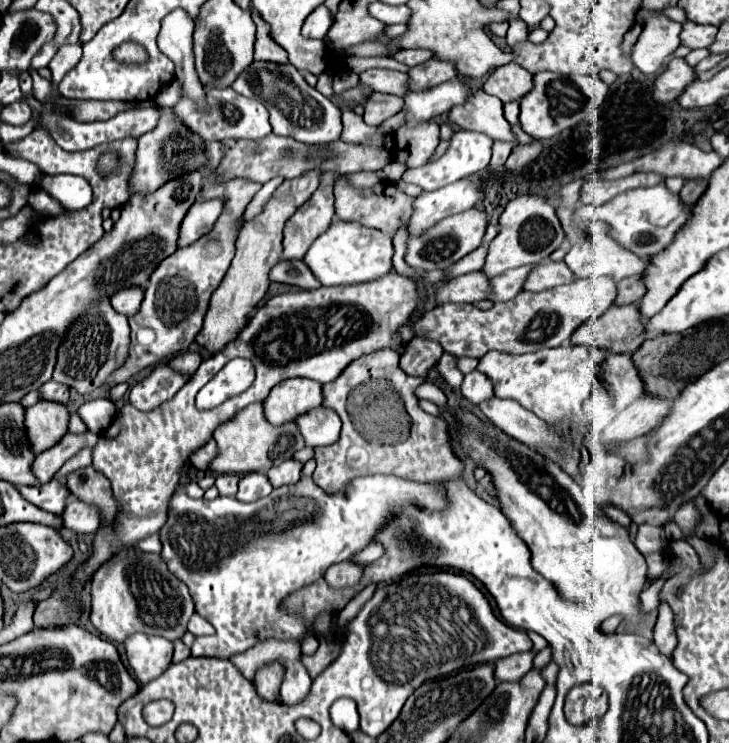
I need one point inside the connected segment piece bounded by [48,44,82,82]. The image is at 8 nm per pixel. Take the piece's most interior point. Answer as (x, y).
(69, 56)

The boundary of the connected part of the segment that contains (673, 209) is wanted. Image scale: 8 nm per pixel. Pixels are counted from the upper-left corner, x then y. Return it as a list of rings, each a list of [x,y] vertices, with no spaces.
[[[662,180],[656,186],[628,190],[604,206],[580,206],[576,212],[576,224],[586,226],[586,220],[604,220],[610,224],[612,236],[616,236],[624,248],[636,252],[640,258],[648,258],[670,246],[674,236],[690,220],[692,210],[694,204],[686,204],[680,194],[668,190],[666,182]]]

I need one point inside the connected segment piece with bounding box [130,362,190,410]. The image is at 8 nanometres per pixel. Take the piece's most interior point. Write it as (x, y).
(163, 383)

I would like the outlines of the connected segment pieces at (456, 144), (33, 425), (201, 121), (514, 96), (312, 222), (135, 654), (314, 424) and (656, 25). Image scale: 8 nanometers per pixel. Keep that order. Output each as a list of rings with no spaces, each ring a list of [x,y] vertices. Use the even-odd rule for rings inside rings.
[[[458,130],[452,136],[450,148],[446,150],[446,154],[440,160],[424,164],[420,168],[406,170],[404,176],[402,176],[402,180],[408,182],[408,184],[416,184],[422,190],[436,190],[436,188],[442,188],[442,186],[452,184],[456,180],[462,180],[464,176],[472,176],[472,174],[484,170],[488,166],[488,162],[490,162],[490,156],[492,156],[492,140],[488,140],[488,136],[480,136],[478,132]]]
[[[40,400],[38,404],[26,408],[26,428],[32,440],[32,450],[36,454],[52,448],[68,432],[70,412],[66,404]]]
[[[212,90],[212,92],[206,92],[206,96],[208,96],[208,104],[212,108],[212,112],[208,116],[204,116],[202,112],[196,112],[196,108],[192,108],[192,102],[184,100],[184,98],[172,108],[174,118],[178,118],[180,124],[184,124],[188,130],[192,130],[192,134],[198,134],[204,140],[226,140],[226,138],[260,140],[272,132],[264,104],[244,98],[244,96],[236,94],[234,90]]]
[[[516,62],[498,66],[484,82],[484,92],[498,96],[502,102],[520,100],[534,88],[534,74]]]
[[[324,172],[322,180],[320,180],[320,188],[286,222],[286,228],[284,228],[284,258],[294,258],[294,260],[304,258],[304,254],[308,252],[312,242],[332,224],[332,218],[334,218],[334,194],[332,194],[334,180],[336,180],[334,172]]]
[[[142,632],[130,634],[124,640],[126,656],[130,658],[130,666],[136,672],[136,680],[140,686],[146,686],[148,680],[158,678],[172,660],[174,646],[170,640],[164,640],[160,636],[148,636]]]
[[[318,406],[294,420],[306,440],[306,446],[330,446],[340,436],[340,416],[326,406]]]
[[[664,16],[646,18],[644,30],[632,48],[632,62],[644,74],[656,74],[666,64],[672,52],[680,46],[682,24]]]

